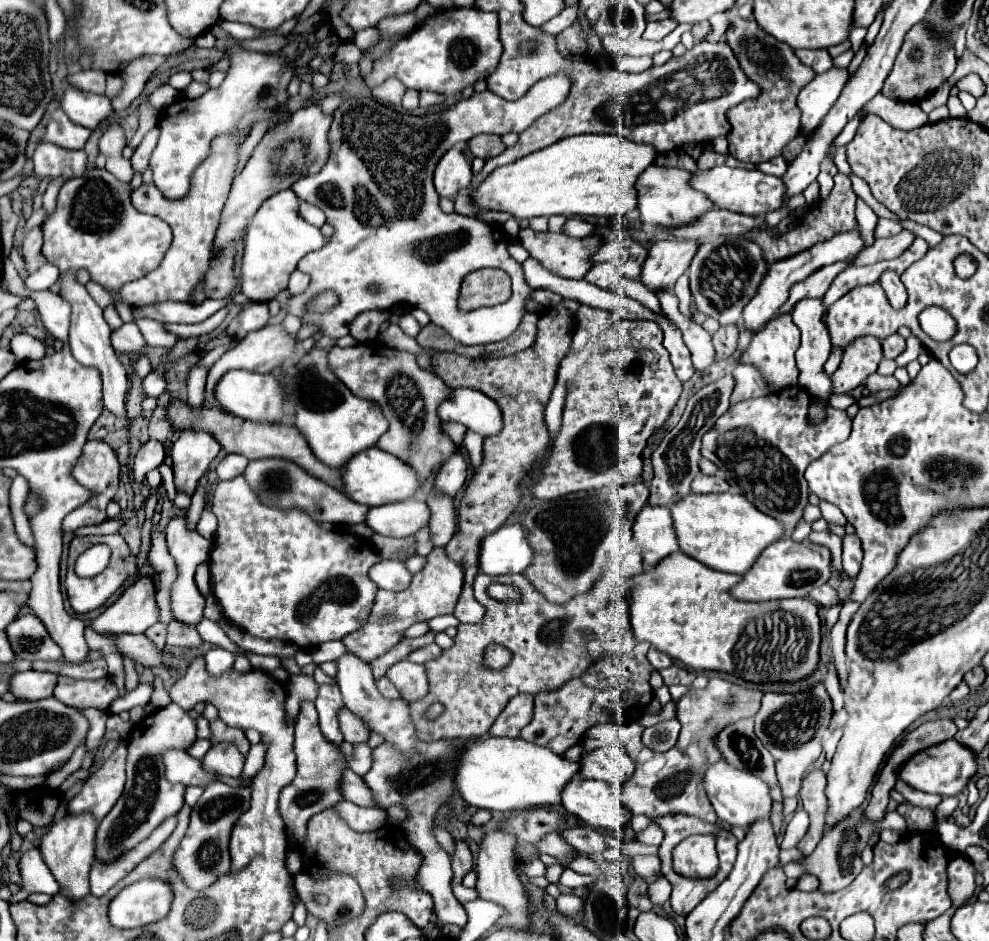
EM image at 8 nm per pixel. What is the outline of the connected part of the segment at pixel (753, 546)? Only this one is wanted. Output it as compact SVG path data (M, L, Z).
M689 494L673 504L671 516L681 552L713 570L731 574L745 574L769 544L783 538L783 524L753 508L741 494Z

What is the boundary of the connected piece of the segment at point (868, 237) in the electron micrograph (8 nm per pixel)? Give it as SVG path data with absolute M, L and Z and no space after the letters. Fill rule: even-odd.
M859 198L857 200L857 222L859 222L859 236L865 240L865 248L873 244L873 230L877 224L877 214Z

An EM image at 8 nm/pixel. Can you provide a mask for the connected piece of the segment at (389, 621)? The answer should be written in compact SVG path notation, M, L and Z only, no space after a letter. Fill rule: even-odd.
M443 546L435 548L427 556L427 566L413 576L413 582L407 590L401 590L401 592L379 590L377 592L377 598L375 598L367 624L363 628L359 628L357 632L351 632L349 636L343 636L343 644L351 652L355 652L359 658L363 658L365 662L371 662L373 658L385 654L391 646L395 646L411 624L427 622L441 614L451 614L459 600L459 594L463 588L463 578L465 578L463 568L447 556L445 548Z

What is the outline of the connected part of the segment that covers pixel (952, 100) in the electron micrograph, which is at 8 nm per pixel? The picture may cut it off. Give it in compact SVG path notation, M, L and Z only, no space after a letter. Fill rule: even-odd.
M949 96L947 108L949 108L951 118L965 118L965 116L967 116L967 112L965 112L965 108L963 108L963 104L959 102L959 98L957 98L957 96Z

